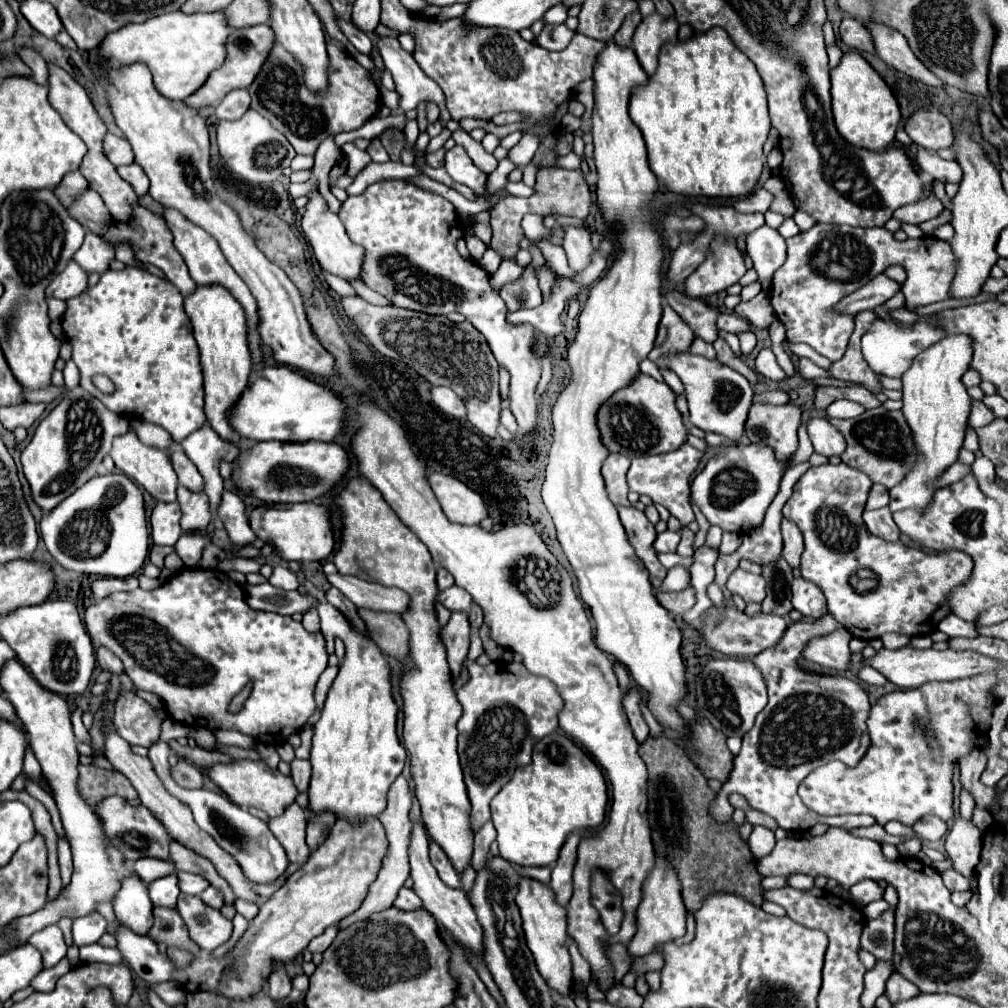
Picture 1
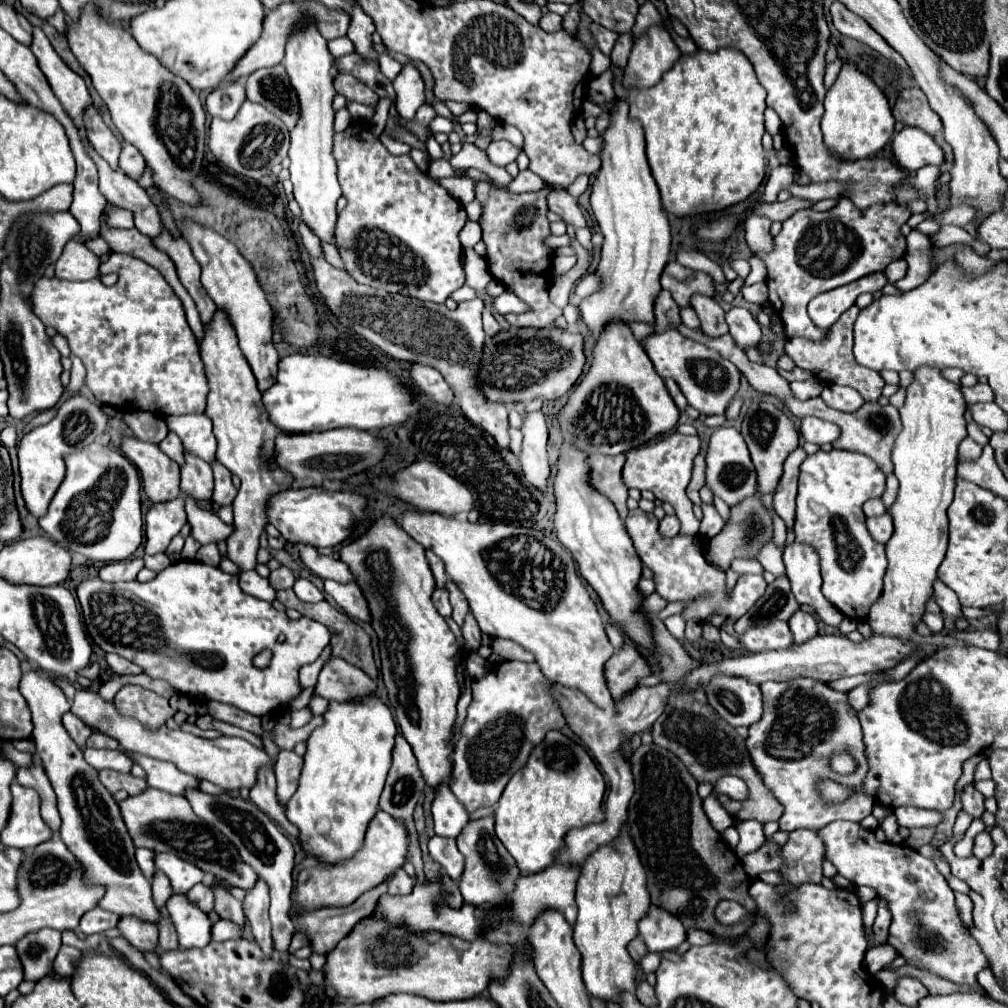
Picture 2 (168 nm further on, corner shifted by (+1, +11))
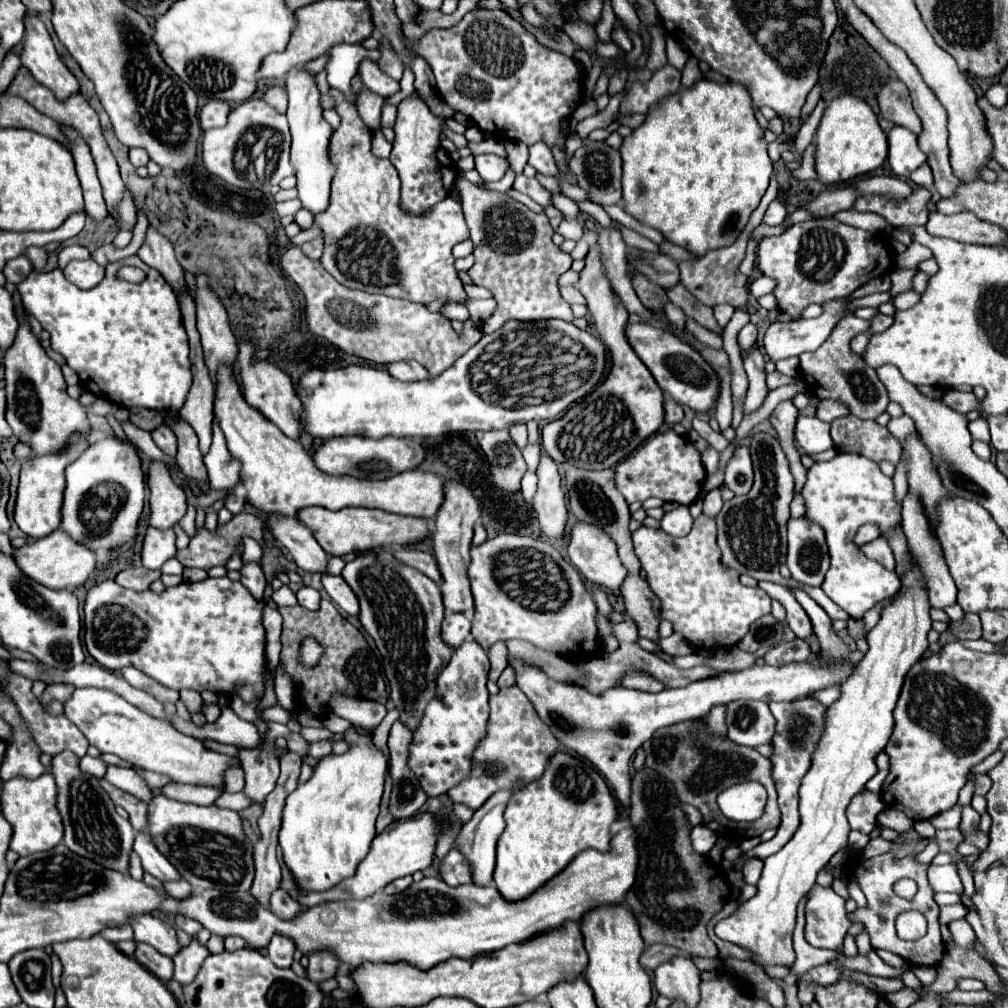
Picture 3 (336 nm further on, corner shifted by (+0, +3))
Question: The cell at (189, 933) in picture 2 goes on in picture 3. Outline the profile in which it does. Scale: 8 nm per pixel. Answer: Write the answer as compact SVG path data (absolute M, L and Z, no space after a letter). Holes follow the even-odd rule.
M197 939L189 945L189 947L183 947L181 953L177 953L173 957L173 963L175 963L175 975L173 979L183 987L183 985L189 985L197 973L199 973L199 967L201 963L205 961L205 957L209 955L207 947L199 945Z

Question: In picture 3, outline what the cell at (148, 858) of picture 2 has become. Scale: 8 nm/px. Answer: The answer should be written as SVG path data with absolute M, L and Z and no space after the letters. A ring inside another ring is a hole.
M129 853L129 875L133 879L141 879L143 877L143 867L141 867L141 861L137 857L137 853Z

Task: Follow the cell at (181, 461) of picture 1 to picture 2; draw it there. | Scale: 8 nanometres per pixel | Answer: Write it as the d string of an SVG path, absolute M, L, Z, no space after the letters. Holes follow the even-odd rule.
M168 433L168 437L160 443L160 449L174 459L178 465L184 465L184 449L182 449L182 441L180 437L176 437L176 433Z

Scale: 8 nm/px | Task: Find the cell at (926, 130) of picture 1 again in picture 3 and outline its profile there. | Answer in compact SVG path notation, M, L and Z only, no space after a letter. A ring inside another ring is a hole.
M891 77L889 81L885 81L885 85L879 89L877 105L879 105L881 117L885 117L887 121L907 127L915 135L921 133L921 121L919 121L917 113L913 111L909 89L897 77Z

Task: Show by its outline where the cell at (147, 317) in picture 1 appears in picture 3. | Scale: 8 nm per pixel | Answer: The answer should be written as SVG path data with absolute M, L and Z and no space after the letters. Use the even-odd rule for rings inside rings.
M129 257L117 263L107 265L105 279L89 289L83 291L69 283L61 269L39 273L33 271L25 281L17 285L17 291L21 295L23 307L27 313L31 313L43 329L51 337L51 349L61 353L67 361L67 365L77 373L81 385L91 391L93 395L101 397L121 405L121 407L145 407L145 409L175 409L179 411L185 403L185 397L191 387L191 363L189 363L189 345L187 345L187 333L181 321L177 297L169 283L157 273L155 269L149 269L139 257ZM125 265L141 267L147 277L143 283L133 285L121 277L117 277L117 271Z

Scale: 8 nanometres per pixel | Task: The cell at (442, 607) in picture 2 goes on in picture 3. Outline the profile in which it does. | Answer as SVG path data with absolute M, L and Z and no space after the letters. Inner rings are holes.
M447 611L445 619L443 619L443 627L441 627L441 639L449 647L457 649L463 641L469 639L469 633L471 633L471 621L461 613Z

